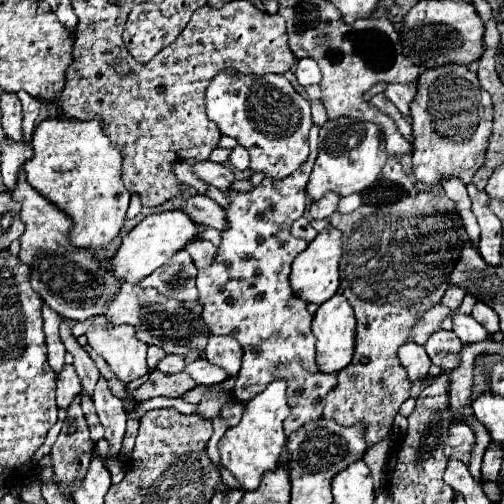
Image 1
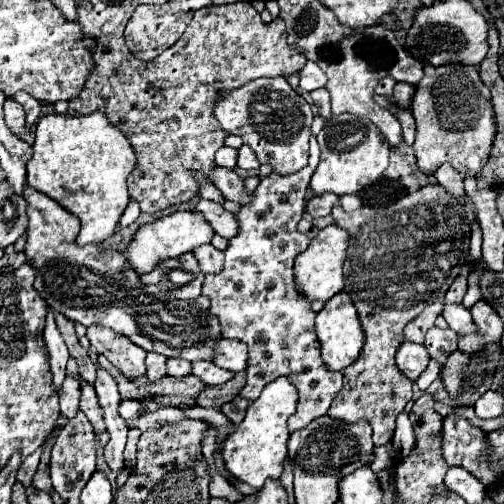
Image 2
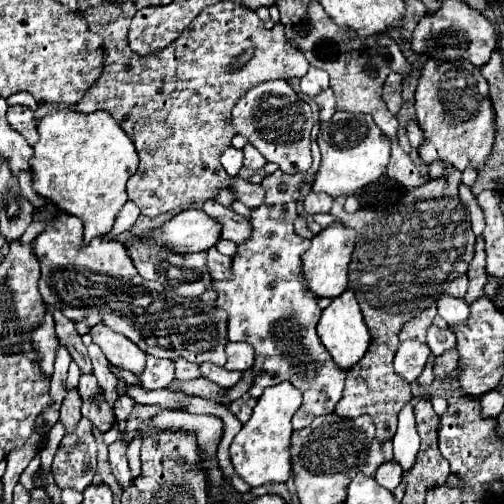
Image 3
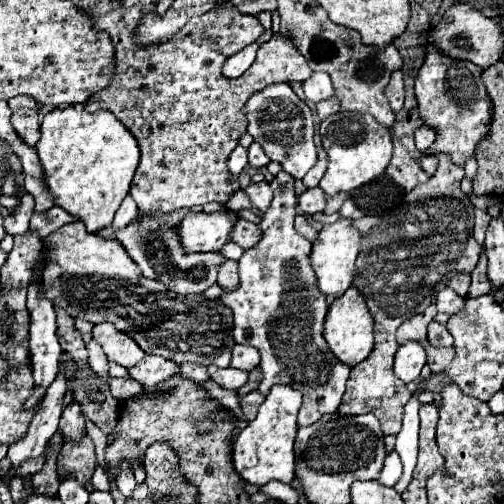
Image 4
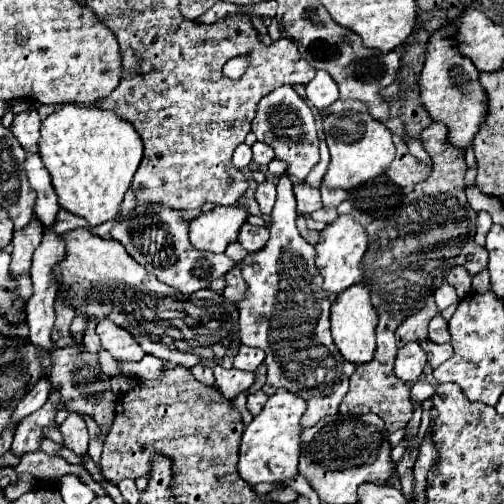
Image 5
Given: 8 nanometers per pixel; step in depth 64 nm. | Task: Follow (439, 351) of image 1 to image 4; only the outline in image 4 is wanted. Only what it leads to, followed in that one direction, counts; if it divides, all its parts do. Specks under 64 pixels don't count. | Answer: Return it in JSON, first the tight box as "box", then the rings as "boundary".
{"box":[428,322,454,348],"boundary":[[[432,322],[428,326],[428,342],[432,346],[436,346],[436,348],[446,348],[446,346],[454,344],[454,338],[452,338],[452,334],[444,326],[440,326],[438,322]]]}

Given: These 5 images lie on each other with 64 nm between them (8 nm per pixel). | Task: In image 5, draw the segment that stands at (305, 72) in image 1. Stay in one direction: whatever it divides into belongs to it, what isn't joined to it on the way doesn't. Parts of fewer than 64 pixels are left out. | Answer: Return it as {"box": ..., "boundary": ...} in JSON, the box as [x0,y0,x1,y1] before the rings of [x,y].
{"box":[306,70,338,108],"boundary":[[[318,70],[316,76],[306,84],[306,98],[318,108],[326,108],[330,106],[334,100],[338,100],[338,86],[336,82],[330,78],[328,72]]]}

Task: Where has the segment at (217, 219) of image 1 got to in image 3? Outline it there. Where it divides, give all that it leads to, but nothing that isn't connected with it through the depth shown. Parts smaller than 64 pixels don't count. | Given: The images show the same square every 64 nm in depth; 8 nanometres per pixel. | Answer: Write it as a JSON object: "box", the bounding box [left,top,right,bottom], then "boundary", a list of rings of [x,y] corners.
{"box":[202,200,248,242],"boundary":[[[206,200],[202,209],[210,218],[220,222],[222,236],[226,240],[232,240],[232,242],[248,240],[248,222],[246,222],[244,216],[240,216],[240,214],[232,212],[230,208],[218,204],[216,200]]]}

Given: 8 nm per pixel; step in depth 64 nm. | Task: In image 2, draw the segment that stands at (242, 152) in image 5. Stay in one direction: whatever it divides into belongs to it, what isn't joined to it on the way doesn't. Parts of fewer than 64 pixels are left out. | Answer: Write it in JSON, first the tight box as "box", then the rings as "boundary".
{"box":[216,148,236,168],"boundary":[[[220,148],[216,152],[216,164],[224,168],[234,168],[236,166],[236,150],[234,148]]]}

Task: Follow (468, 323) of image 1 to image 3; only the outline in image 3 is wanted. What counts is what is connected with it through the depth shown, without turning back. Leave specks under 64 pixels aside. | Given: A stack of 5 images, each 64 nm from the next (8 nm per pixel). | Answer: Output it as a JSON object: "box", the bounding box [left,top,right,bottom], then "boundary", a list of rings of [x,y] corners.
{"box":[438,296,470,326],"boundary":[[[442,296],[438,300],[438,314],[448,322],[448,326],[458,326],[458,324],[464,324],[468,320],[470,308],[464,300]]]}

